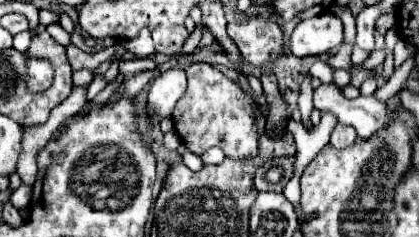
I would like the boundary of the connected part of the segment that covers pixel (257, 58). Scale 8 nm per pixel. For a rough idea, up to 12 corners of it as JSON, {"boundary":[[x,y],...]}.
{"boundary":[[245,17],[227,33],[253,65],[275,61],[283,29]]}

